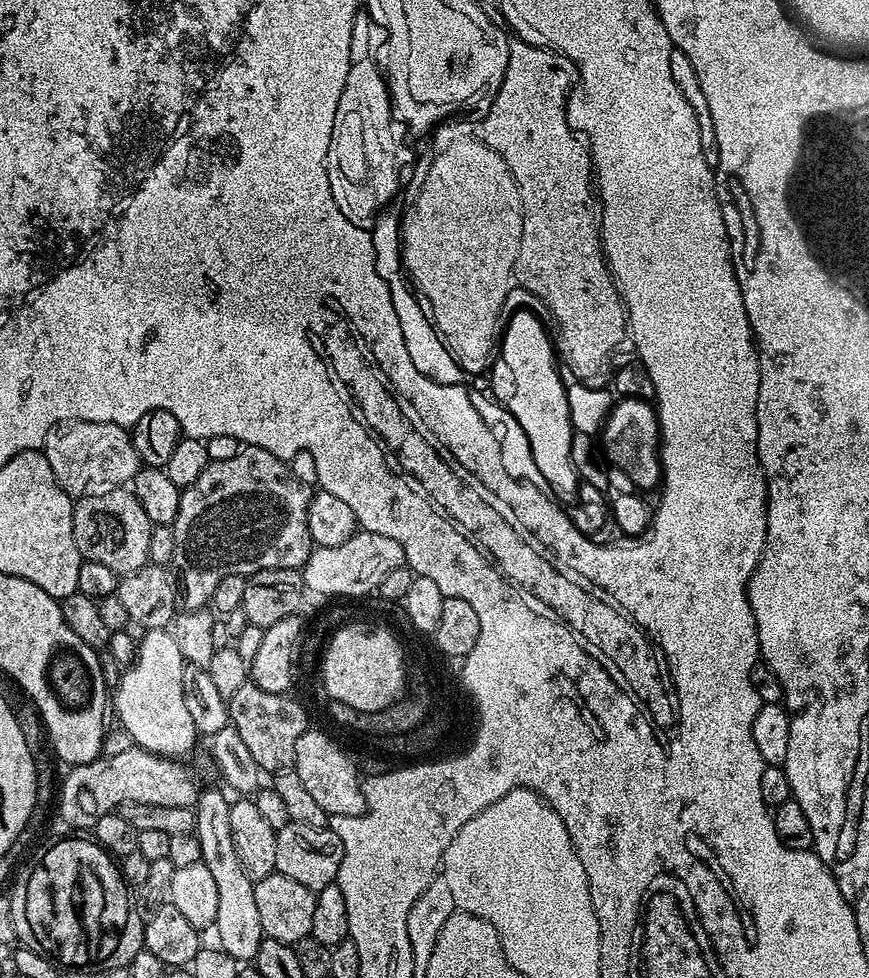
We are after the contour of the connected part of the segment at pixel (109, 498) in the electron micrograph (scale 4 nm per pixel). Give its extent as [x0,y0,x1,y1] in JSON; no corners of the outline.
[72,486,154,574]

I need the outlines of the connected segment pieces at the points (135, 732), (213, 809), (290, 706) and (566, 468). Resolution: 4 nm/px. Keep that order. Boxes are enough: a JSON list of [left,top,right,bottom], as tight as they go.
[[114,628,198,758],[194,788,265,962],[227,682,310,774],[459,314,580,509]]

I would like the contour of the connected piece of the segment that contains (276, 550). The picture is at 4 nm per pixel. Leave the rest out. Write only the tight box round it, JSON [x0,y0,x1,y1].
[170,446,314,609]

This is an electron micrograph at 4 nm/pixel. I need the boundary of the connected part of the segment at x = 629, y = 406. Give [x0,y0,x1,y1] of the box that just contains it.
[604,386,671,514]

